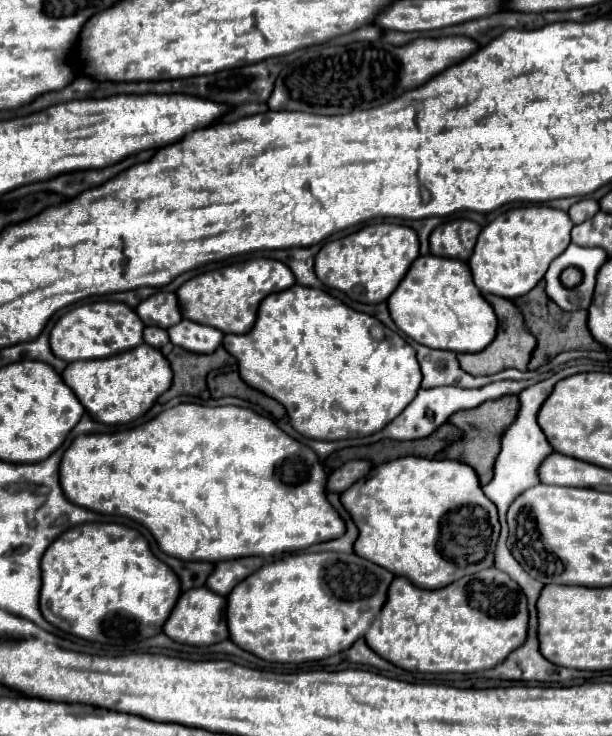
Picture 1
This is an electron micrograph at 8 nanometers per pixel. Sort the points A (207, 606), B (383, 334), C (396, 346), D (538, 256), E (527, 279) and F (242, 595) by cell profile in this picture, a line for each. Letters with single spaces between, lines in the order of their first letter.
A
B C
D E
F

